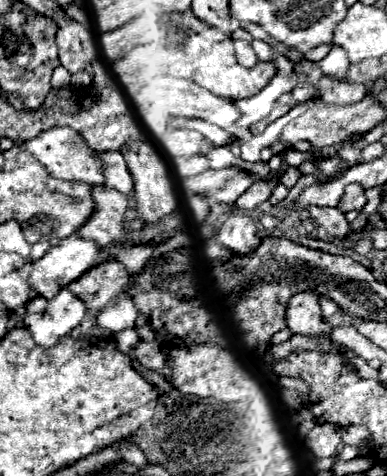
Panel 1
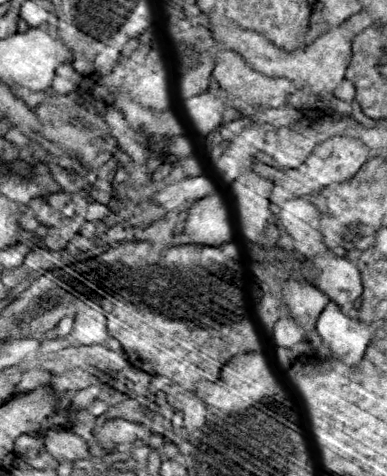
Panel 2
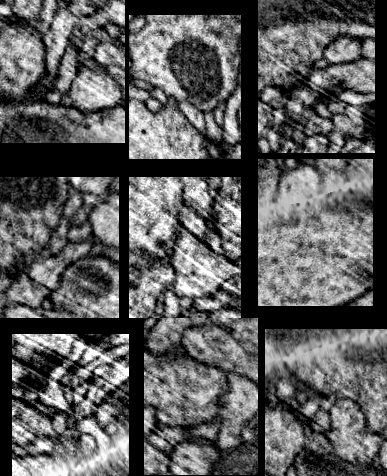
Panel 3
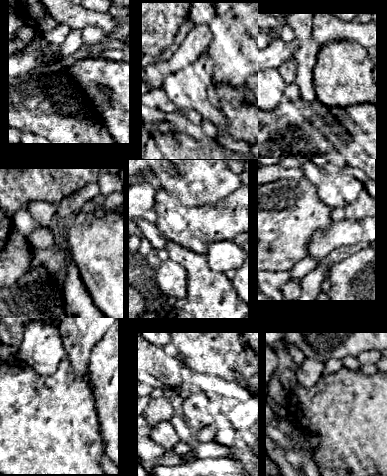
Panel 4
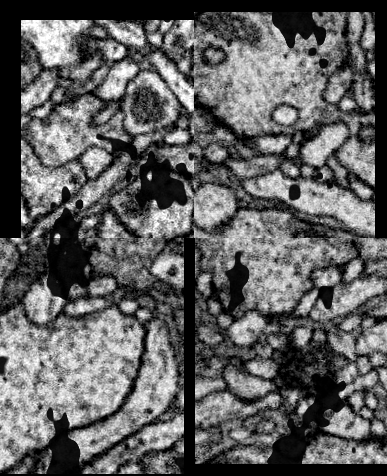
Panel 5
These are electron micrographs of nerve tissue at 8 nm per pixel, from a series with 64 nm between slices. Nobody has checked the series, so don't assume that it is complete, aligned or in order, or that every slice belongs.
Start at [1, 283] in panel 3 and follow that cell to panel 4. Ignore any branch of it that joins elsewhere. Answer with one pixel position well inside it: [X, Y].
[188, 87]

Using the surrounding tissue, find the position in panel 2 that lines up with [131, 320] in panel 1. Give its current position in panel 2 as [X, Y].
[280, 338]

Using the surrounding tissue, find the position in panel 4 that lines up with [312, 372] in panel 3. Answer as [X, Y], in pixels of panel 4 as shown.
[62, 187]

